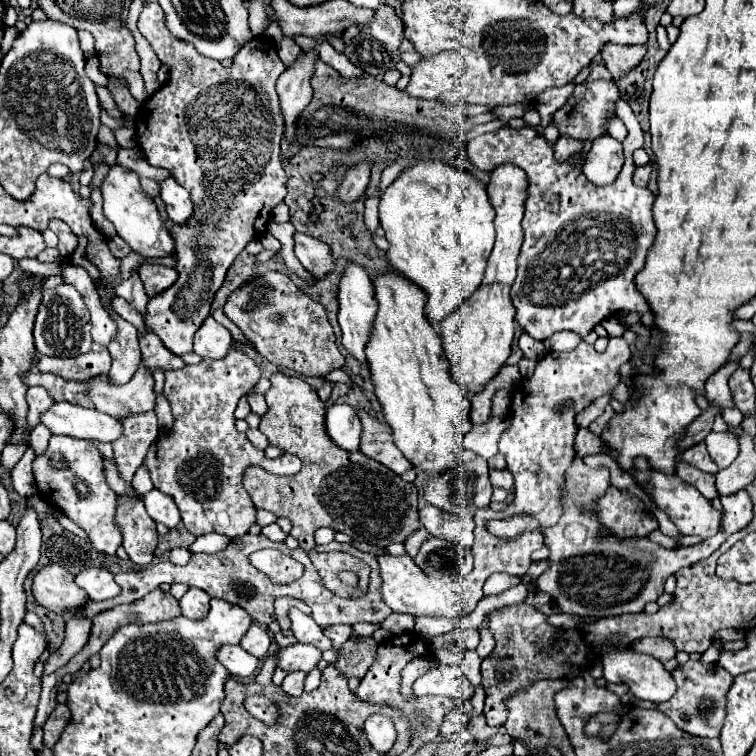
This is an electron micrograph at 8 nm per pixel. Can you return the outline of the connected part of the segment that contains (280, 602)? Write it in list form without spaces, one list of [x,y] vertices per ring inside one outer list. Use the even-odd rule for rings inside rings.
[[[284,596],[284,598],[278,598],[274,602],[274,608],[276,608],[276,620],[280,624],[282,630],[288,630],[290,628],[290,620],[288,620],[288,612],[290,608],[298,608],[300,612],[304,612],[306,615],[311,615],[311,609],[309,606],[306,606],[304,602],[296,600],[296,598],[290,598],[290,596]]]

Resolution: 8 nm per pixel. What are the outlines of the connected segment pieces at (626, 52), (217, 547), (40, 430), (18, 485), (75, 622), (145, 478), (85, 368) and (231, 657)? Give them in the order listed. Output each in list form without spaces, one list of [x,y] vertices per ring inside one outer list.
[[[604,44],[600,50],[606,68],[610,70],[612,78],[622,76],[624,72],[632,70],[644,56],[642,44]]]
[[[217,533],[205,534],[199,536],[195,542],[190,546],[189,550],[192,553],[207,553],[214,554],[216,552],[224,550],[231,540]]]
[[[38,424],[36,428],[32,428],[32,432],[30,432],[30,444],[32,444],[32,448],[34,448],[36,456],[38,456],[38,454],[42,454],[42,452],[46,450],[48,440],[50,440],[50,430],[48,430],[46,426]]]
[[[28,448],[24,452],[24,456],[20,458],[20,462],[16,464],[16,468],[12,470],[12,486],[14,490],[20,494],[20,496],[30,496],[30,494],[36,494],[36,484],[34,484],[34,476],[32,476],[32,462],[34,462],[34,454],[32,450]]]
[[[68,616],[66,618],[66,638],[64,638],[62,646],[50,654],[50,660],[44,666],[44,674],[52,674],[58,668],[66,666],[70,662],[70,658],[76,656],[88,642],[90,630],[92,630],[92,620]]]
[[[140,466],[140,468],[138,468],[138,472],[134,474],[132,486],[134,486],[134,490],[136,490],[140,496],[144,496],[148,490],[152,490],[152,488],[154,488],[154,486],[152,486],[152,480],[150,480],[150,476],[148,476],[148,472],[146,472],[146,468],[144,468],[144,466]]]
[[[93,342],[90,352],[76,358],[46,358],[38,360],[38,370],[52,372],[64,380],[88,380],[110,370],[110,352],[106,346]]]
[[[222,646],[218,652],[218,660],[224,664],[224,668],[236,676],[236,678],[246,678],[258,674],[258,658],[244,652],[240,646]]]

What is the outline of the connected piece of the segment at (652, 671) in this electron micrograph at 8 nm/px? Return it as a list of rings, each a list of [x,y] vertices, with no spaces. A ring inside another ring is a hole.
[[[632,646],[616,648],[616,650],[608,652],[608,654],[604,654],[600,658],[600,662],[602,662],[602,668],[604,668],[604,680],[606,682],[614,682],[614,684],[626,684],[634,698],[650,700],[650,702],[658,704],[658,702],[670,700],[672,694],[676,692],[676,684],[674,684],[670,672],[662,666],[662,662],[658,662],[650,654],[636,652]]]

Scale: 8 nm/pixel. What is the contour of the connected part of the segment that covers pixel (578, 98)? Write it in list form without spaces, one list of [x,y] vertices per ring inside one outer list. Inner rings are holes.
[[[596,80],[596,82],[584,82],[574,88],[574,94],[568,98],[568,102],[552,114],[552,124],[558,128],[560,134],[566,134],[582,144],[592,142],[604,134],[608,134],[608,122],[616,118],[614,104],[620,100],[620,92],[612,80]]]

